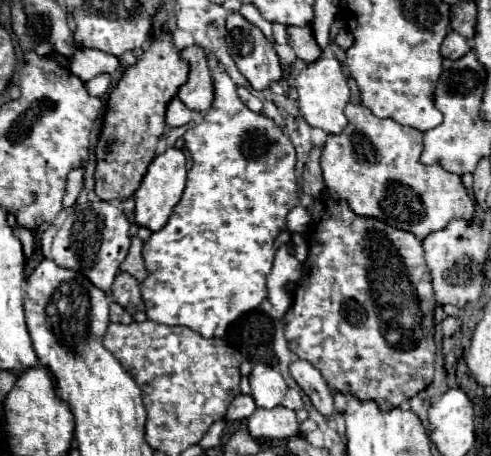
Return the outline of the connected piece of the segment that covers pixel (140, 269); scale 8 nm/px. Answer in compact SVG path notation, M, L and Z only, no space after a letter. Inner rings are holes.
M132 236L128 256L120 264L120 270L134 276L138 282L142 282L142 278L146 278L146 268L144 268L144 262L142 262L142 240L138 236Z

